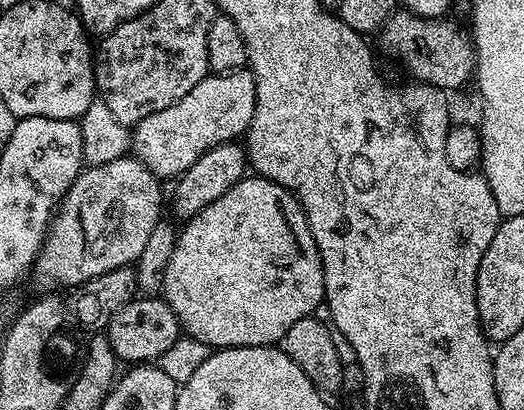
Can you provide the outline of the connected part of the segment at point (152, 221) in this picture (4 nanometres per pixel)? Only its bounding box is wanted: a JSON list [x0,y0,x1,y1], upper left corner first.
[32,154,164,290]

